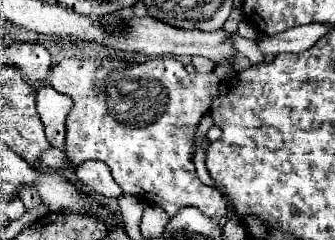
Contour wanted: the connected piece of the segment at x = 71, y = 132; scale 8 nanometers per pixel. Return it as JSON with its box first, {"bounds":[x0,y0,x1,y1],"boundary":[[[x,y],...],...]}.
{"bounds":[50,58,226,220],"boundary":[[[64,58],[50,72],[52,88],[72,100],[64,152],[74,166],[86,160],[104,162],[126,194],[164,208],[170,218],[184,206],[196,206],[202,214],[224,220],[226,198],[198,180],[192,162],[196,128],[216,98],[218,82],[214,72],[188,74],[184,64],[174,58],[154,58],[140,64]]]}

